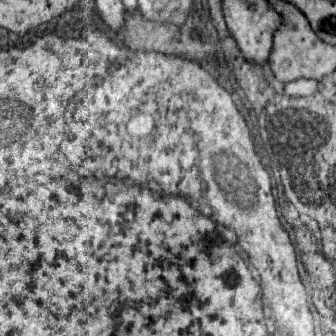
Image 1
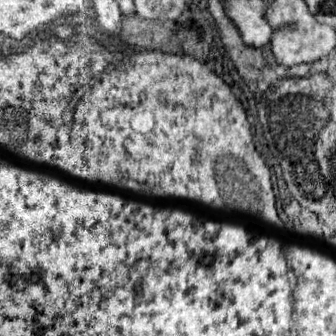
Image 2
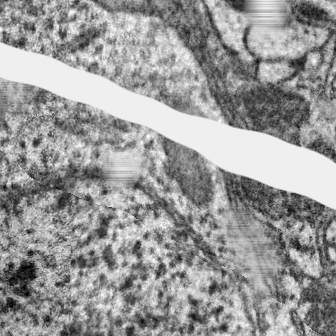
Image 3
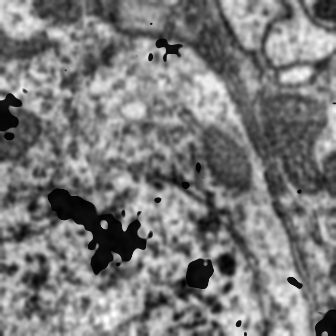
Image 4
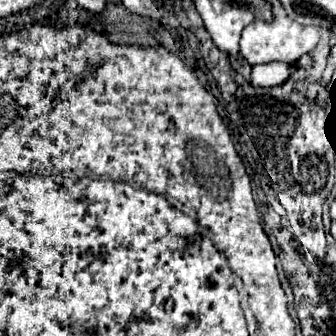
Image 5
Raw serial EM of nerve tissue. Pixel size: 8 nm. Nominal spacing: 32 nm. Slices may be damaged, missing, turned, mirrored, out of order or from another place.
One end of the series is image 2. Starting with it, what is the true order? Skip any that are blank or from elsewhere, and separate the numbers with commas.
2, 1, 4, 5, 3

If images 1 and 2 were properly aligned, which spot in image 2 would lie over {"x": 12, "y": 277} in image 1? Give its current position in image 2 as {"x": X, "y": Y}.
{"x": 33, "y": 248}

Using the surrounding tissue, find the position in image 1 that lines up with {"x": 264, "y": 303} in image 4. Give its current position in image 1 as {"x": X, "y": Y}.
{"x": 269, "y": 317}

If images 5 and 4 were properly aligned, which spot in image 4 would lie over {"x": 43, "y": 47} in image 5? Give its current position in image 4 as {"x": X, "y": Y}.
{"x": 54, "y": 34}

